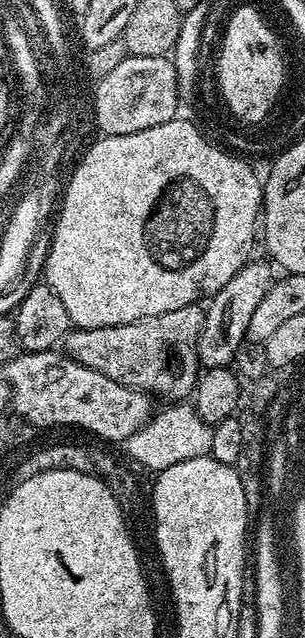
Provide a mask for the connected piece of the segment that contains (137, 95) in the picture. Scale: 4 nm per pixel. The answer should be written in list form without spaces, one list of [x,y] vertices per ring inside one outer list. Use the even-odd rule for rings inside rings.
[[[127,55],[122,62],[116,64],[112,70],[105,75],[106,81],[98,93],[98,120],[102,122],[105,129],[113,133],[126,133],[134,129],[149,127],[160,127],[160,123],[168,123],[179,116],[177,75],[174,65],[169,56],[165,57],[131,57]]]

